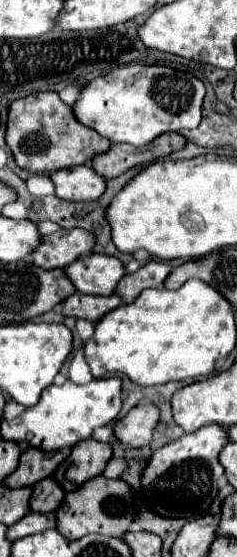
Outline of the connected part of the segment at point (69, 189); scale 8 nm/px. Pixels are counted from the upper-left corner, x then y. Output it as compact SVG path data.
M78 165L50 173L56 197L64 201L92 201L106 191L106 181L90 165Z

